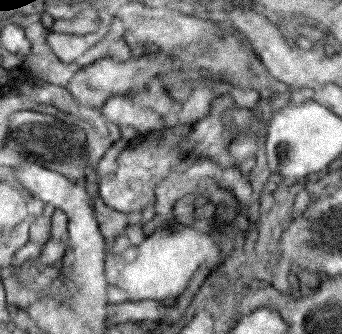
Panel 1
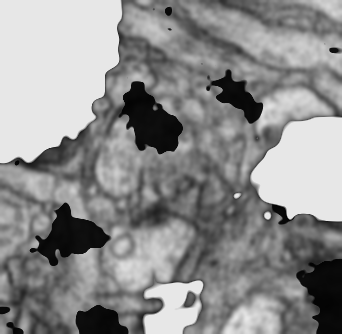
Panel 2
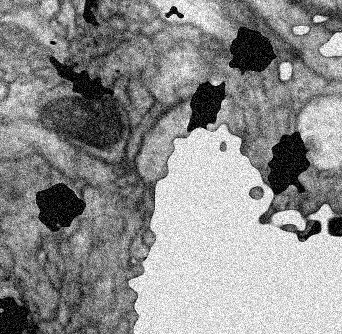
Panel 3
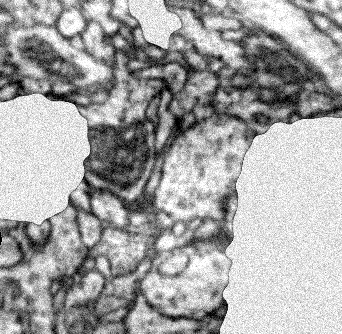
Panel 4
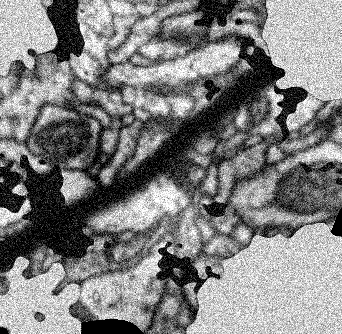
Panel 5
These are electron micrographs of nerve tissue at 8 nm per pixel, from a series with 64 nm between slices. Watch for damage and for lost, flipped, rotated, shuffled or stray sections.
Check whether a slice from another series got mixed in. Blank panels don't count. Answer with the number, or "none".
none

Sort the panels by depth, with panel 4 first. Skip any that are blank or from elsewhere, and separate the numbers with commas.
4, 3, 2, 1, 5

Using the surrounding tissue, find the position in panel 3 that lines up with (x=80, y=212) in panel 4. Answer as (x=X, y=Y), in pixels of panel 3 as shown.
(x=55, y=169)

